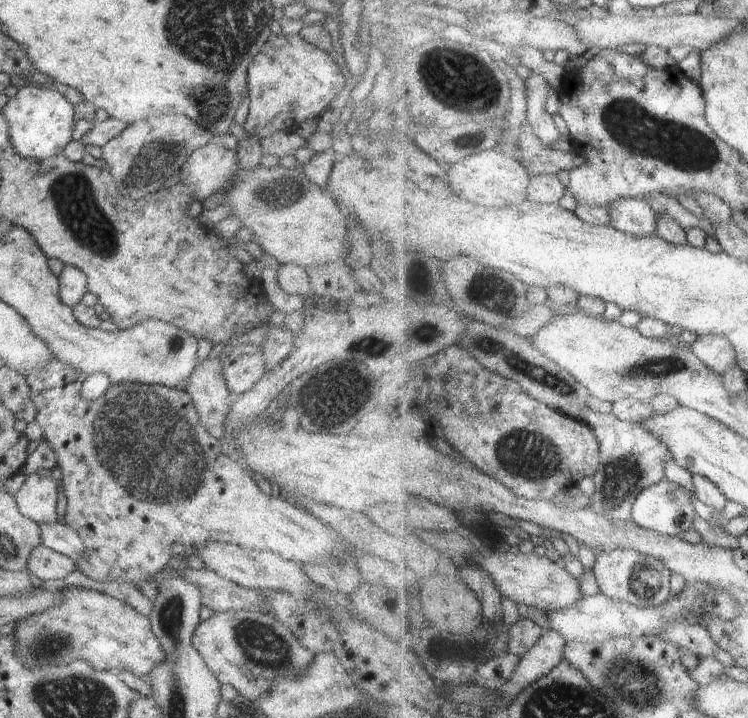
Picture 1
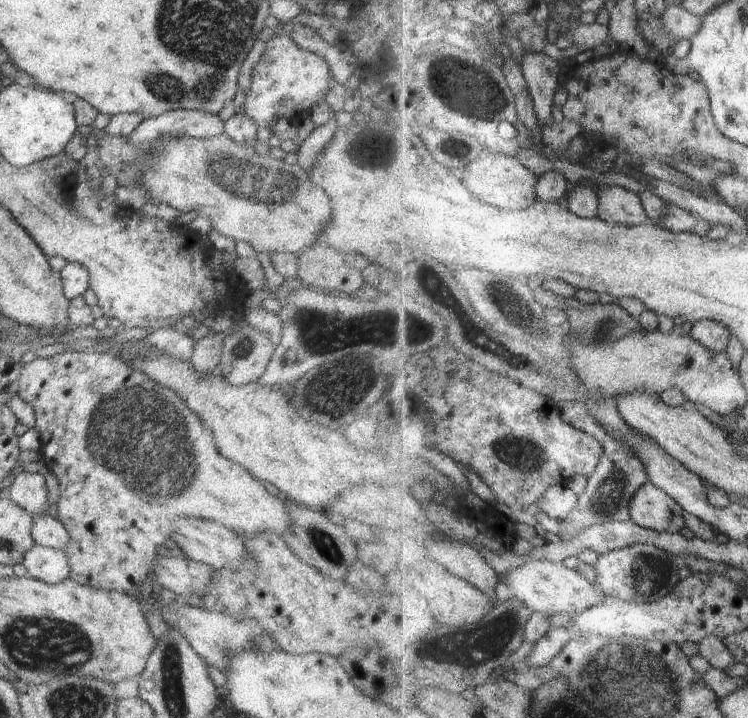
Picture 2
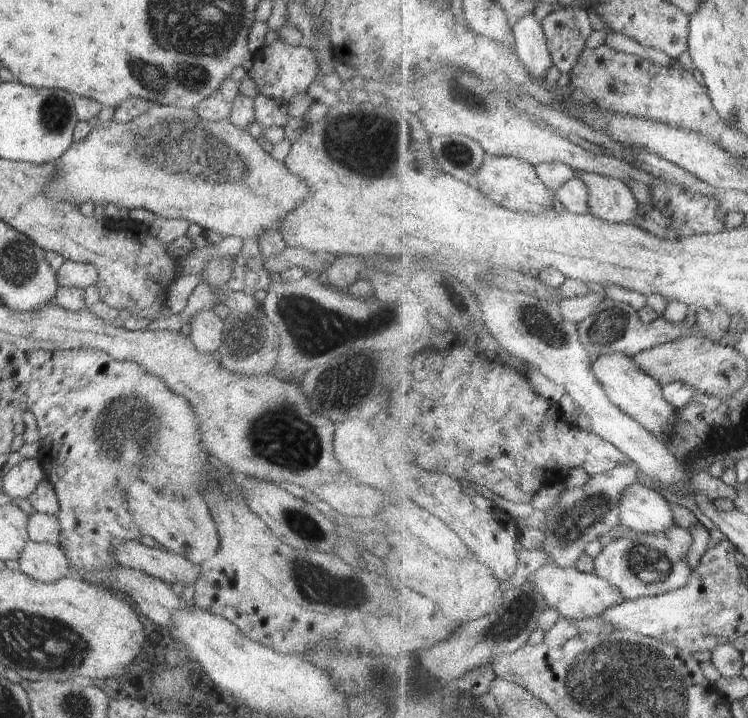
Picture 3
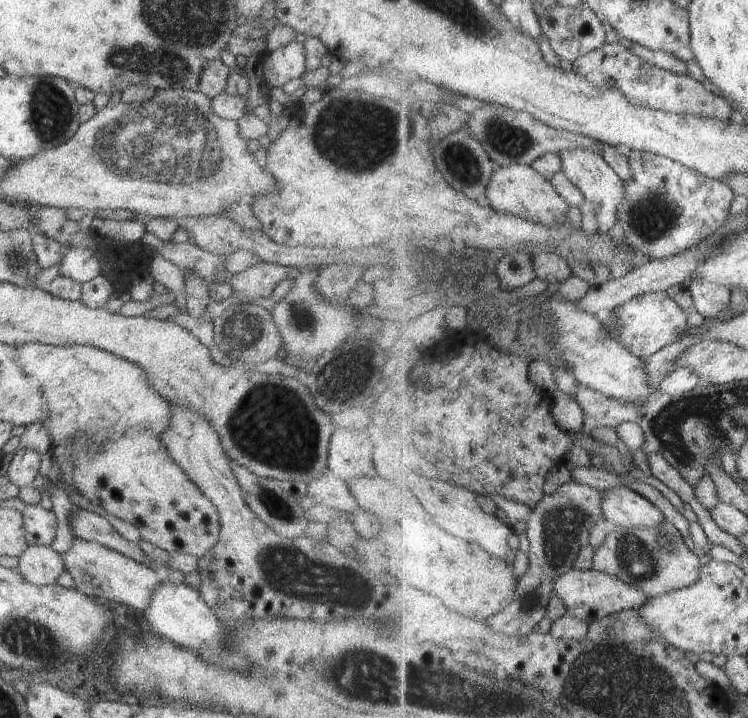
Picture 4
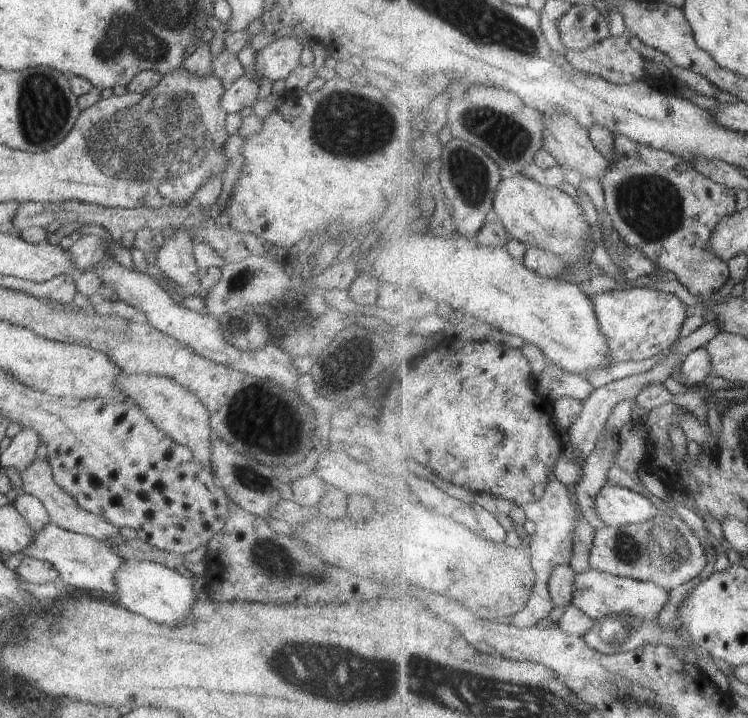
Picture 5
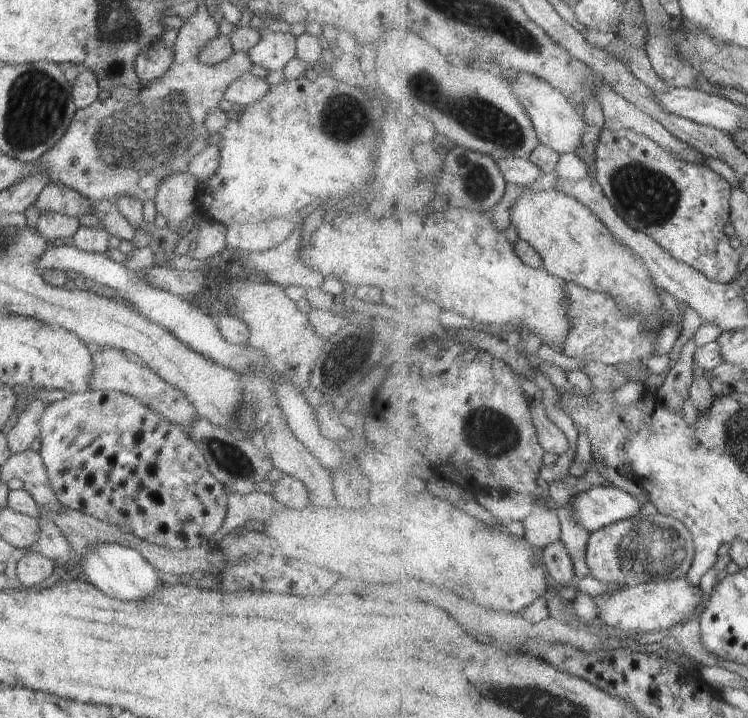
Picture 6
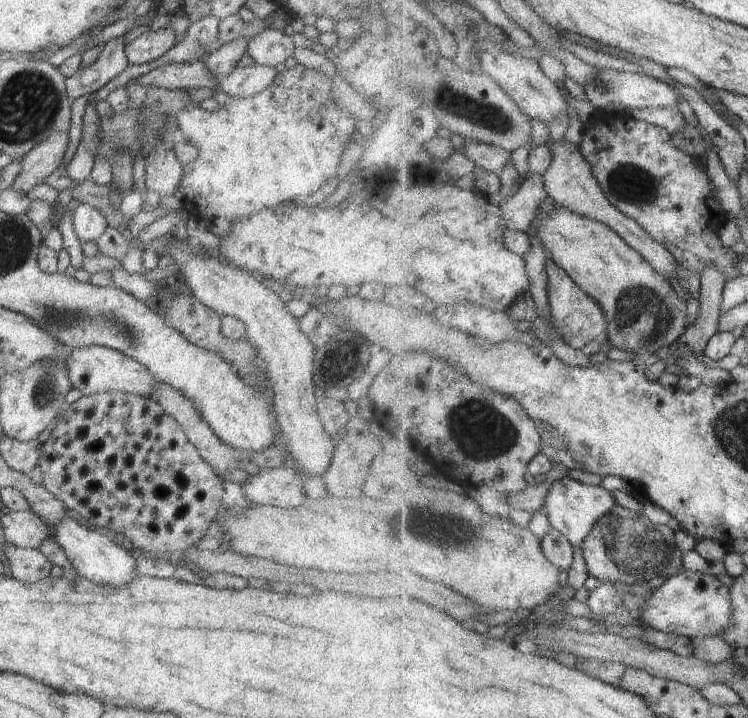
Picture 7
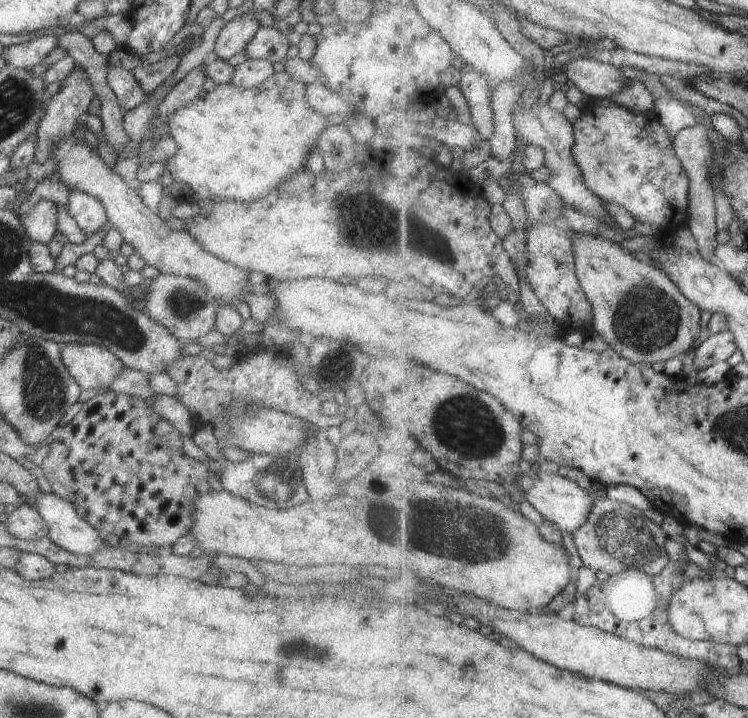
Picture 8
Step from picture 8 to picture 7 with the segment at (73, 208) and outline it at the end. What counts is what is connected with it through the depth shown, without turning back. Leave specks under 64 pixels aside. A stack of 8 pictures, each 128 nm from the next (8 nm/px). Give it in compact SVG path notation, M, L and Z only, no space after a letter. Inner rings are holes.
M80 203L73 211L73 227L82 243L94 243L107 229L108 220L93 206Z

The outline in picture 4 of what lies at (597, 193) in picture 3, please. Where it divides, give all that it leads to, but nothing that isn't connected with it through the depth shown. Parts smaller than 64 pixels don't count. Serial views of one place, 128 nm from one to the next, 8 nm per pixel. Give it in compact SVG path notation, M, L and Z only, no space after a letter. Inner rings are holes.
M594 149L565 150L561 152L560 156L563 158L563 171L584 192L587 200L593 204L598 216L601 234L610 234L612 227L620 224L619 210L627 195L623 178L604 156Z

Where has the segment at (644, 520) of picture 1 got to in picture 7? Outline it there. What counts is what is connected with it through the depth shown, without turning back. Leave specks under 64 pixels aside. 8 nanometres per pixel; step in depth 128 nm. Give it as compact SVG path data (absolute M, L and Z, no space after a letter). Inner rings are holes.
M568 476L554 481L545 500L544 512L549 514L554 527L563 532L575 547L582 548L596 524L616 508L614 496L600 485L585 485Z

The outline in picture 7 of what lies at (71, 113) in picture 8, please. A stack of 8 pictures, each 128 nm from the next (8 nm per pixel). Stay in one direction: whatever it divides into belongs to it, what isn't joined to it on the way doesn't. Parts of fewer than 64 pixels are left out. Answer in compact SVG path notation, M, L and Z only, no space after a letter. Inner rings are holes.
M69 130L62 133L56 131L33 146L32 150L23 156L22 169L12 187L27 194L32 186L44 183L43 180L61 165L68 142Z

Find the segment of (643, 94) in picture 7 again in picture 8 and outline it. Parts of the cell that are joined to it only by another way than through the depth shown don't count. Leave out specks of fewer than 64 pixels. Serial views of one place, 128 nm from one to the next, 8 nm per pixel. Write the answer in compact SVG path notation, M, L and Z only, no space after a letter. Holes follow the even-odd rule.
M579 57L566 65L568 80L582 90L589 100L609 100L612 94L620 92L629 81L618 67L595 60L594 57Z

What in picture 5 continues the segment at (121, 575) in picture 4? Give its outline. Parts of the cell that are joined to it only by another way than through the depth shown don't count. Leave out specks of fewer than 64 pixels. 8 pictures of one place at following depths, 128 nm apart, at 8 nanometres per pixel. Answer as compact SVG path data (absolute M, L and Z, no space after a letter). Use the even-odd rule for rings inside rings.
M46 523L36 534L34 540L23 550L24 556L40 559L52 564L59 577L72 589L86 594L100 594L113 600L116 594L115 574L123 565L123 558L106 543L80 533L60 528L54 523Z

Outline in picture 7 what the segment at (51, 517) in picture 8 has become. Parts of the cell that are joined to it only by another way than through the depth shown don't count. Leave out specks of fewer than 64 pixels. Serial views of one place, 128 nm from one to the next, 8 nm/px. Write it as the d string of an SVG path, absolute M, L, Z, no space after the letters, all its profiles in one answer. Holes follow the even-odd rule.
M64 515L55 524L55 541L72 563L74 572L88 580L118 588L135 577L135 558L122 546L114 544L111 535L94 529L75 516Z

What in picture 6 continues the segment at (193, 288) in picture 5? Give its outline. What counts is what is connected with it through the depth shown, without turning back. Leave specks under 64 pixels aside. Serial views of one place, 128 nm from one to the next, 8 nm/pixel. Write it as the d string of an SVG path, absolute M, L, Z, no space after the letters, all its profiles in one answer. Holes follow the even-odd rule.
M170 173L158 186L155 207L170 222L170 230L179 236L176 225L182 224L194 212L197 180L188 173Z

